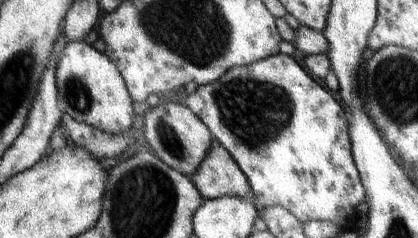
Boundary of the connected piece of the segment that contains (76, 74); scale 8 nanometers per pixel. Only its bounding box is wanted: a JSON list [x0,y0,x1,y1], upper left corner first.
[55,40,134,135]

